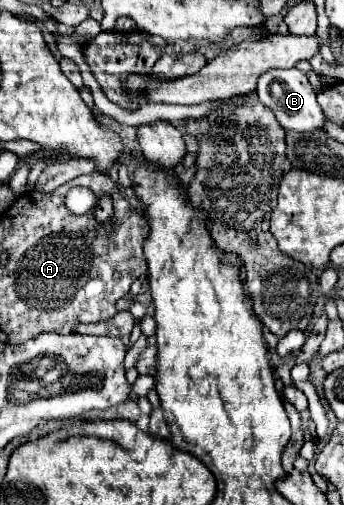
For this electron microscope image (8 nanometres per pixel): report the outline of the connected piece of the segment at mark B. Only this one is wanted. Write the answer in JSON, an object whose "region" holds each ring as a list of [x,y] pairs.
{"region":[[[297,68],[265,72],[257,84],[257,96],[267,108],[273,110],[277,122],[287,132],[293,130],[293,132],[305,134],[305,132],[313,132],[313,130],[323,130],[323,126],[325,126],[325,116],[321,112],[321,106],[315,100],[315,90],[311,88],[307,76],[303,72],[299,72]]]}

